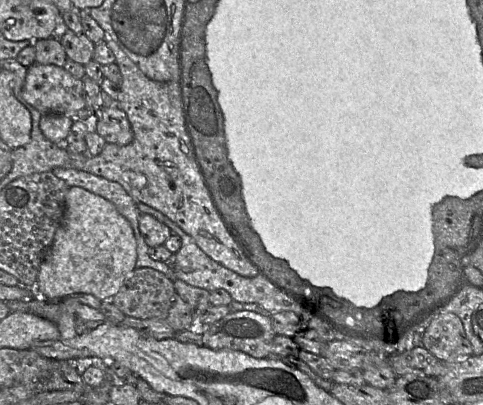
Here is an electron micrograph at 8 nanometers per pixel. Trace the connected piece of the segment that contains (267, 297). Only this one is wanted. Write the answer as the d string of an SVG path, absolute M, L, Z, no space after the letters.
M137 203L137 207L140 213L149 214L156 218L158 221L167 225L173 234L178 235L181 238L181 248L180 250L173 254L172 258L166 262L170 264L175 278L181 280L186 284L204 289L208 292L215 291L217 289L223 289L227 291L232 300L242 303L255 303L260 305L267 313L278 313L278 312L290 312L296 316L302 318L309 324L310 333L327 333L326 327L327 323L324 322L321 318L317 317L313 313L309 312L293 299L288 297L286 294L277 289L272 285L265 277L258 274L255 277L247 278L237 273L227 269L221 264L217 263L209 256L207 256L196 244L194 239L186 234L176 223L170 220L160 211L144 204Z

